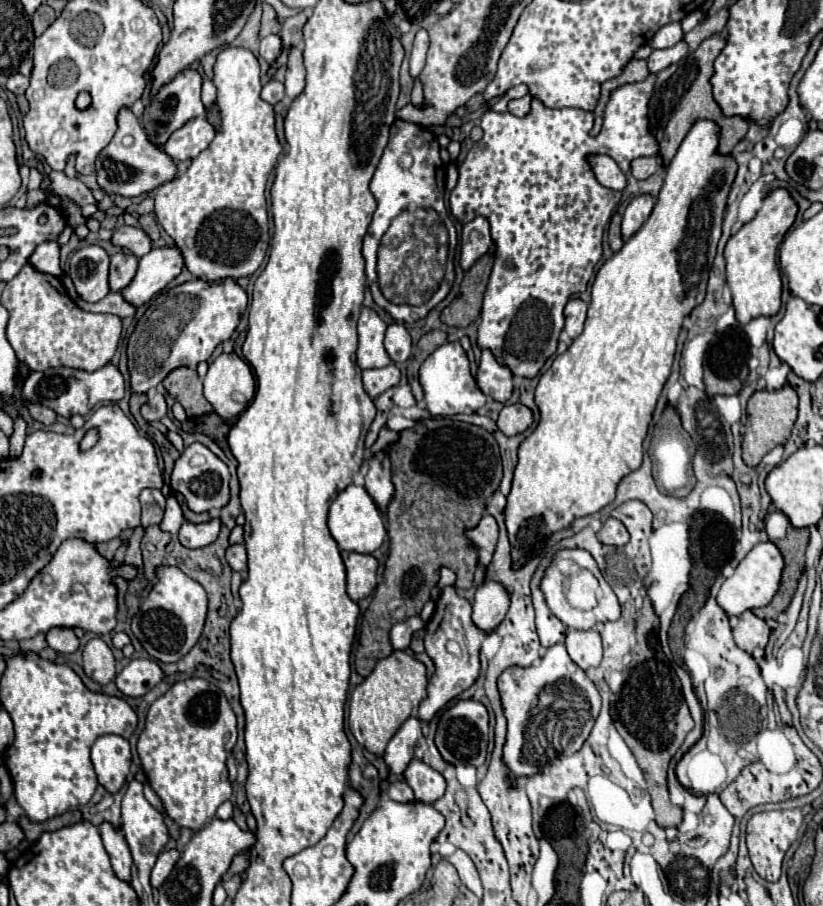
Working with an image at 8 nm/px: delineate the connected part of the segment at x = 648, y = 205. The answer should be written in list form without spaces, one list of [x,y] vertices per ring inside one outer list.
[[[640,194],[636,196],[626,212],[624,212],[624,220],[622,220],[622,236],[628,238],[628,234],[632,234],[632,230],[640,230],[640,222],[644,222],[644,218],[648,218],[648,214],[652,212],[654,206],[654,198],[650,194]]]

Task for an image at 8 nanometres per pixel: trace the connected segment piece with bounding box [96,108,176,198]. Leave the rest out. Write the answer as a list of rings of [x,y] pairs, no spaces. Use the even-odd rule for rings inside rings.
[[[122,108],[118,112],[118,130],[110,144],[96,156],[96,180],[98,186],[108,194],[120,194],[124,198],[134,198],[146,192],[152,192],[154,188],[162,186],[164,182],[170,182],[176,176],[176,166],[172,158],[158,146],[152,146],[148,142],[148,136],[144,134],[144,128],[140,126],[140,120],[132,114],[130,108]],[[132,136],[132,144],[124,146],[122,138]]]

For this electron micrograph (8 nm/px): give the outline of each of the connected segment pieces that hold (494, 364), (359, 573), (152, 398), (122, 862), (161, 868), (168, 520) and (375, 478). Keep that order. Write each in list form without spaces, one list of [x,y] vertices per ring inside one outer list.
[[[482,350],[482,360],[478,366],[476,382],[480,390],[498,402],[508,402],[512,396],[512,372],[508,366],[500,364],[490,350]]]
[[[342,552],[342,562],[346,566],[346,592],[348,592],[348,596],[354,602],[370,596],[376,588],[376,572],[378,572],[376,558],[370,554]]]
[[[160,390],[152,392],[148,396],[148,402],[142,406],[142,416],[144,420],[148,422],[154,422],[154,420],[162,420],[164,416],[168,414],[168,404],[166,404],[166,398]]]
[[[106,824],[100,826],[100,834],[102,834],[102,842],[104,842],[104,848],[112,860],[112,870],[114,874],[124,880],[124,882],[130,882],[130,866],[132,866],[132,854],[128,850],[128,844],[122,836],[120,830],[116,830],[112,824]]]
[[[164,850],[164,852],[160,852],[160,856],[158,856],[158,860],[156,860],[154,868],[152,868],[152,878],[150,878],[152,888],[158,888],[168,878],[168,874],[172,872],[172,868],[174,868],[178,858],[180,858],[178,850]]]
[[[168,498],[166,502],[166,514],[164,514],[164,520],[160,522],[160,530],[164,532],[172,532],[176,534],[182,526],[182,508],[180,504],[176,504],[176,498]]]
[[[376,454],[370,460],[370,470],[366,476],[366,490],[380,508],[382,514],[386,514],[386,508],[394,496],[394,484],[390,474],[390,462],[386,454]]]

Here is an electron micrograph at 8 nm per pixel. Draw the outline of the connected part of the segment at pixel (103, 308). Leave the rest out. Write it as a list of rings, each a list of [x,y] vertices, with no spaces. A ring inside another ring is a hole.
[[[110,292],[106,298],[102,298],[100,302],[94,302],[94,304],[80,300],[78,306],[82,310],[88,310],[88,312],[108,312],[108,314],[116,314],[120,318],[136,314],[136,308],[130,306],[118,292]]]

